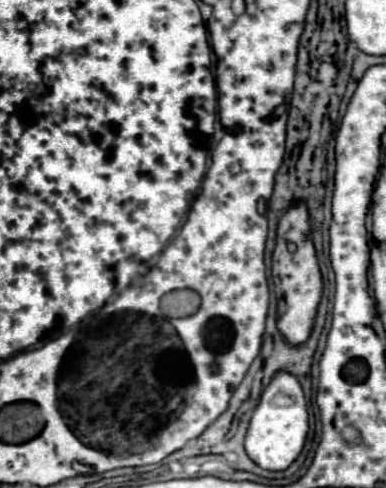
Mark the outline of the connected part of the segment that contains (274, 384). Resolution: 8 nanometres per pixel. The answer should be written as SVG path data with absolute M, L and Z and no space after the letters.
M278 370L270 384L264 388L260 402L252 414L246 432L246 454L266 470L286 470L302 452L308 434L308 410L306 398L298 378L288 370Z

